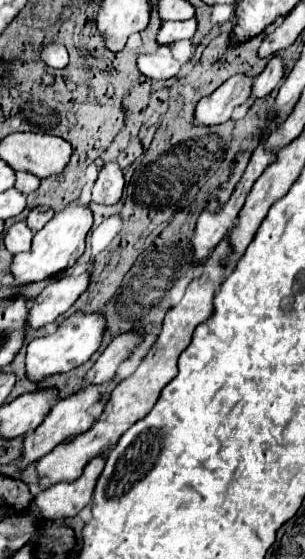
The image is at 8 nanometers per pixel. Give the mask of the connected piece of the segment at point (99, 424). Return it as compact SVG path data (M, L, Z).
M224 239L212 251L212 255L206 259L202 275L188 285L182 301L172 311L166 313L166 319L164 319L164 325L162 325L162 333L158 335L156 345L148 351L148 355L138 365L138 369L112 391L110 401L108 401L102 417L86 433L78 435L70 443L58 445L48 455L44 455L36 463L36 469L38 469L38 475L40 477L50 479L52 483L56 483L56 481L74 481L78 475L82 475L82 469L84 469L84 465L90 459L94 459L98 453L102 453L106 449L110 451L114 447L114 443L122 437L122 433L126 429L130 429L136 421L140 421L140 419L144 419L148 415L148 411L154 407L156 399L160 397L160 391L176 377L178 357L188 347L188 343L192 341L192 331L202 321L206 321L212 315L212 309L214 309L214 305L212 305L214 293L216 293L216 289L220 287L220 283L224 281L224 275L226 275L226 269L222 267L220 261L228 253L230 253L230 245L228 245L228 239Z

